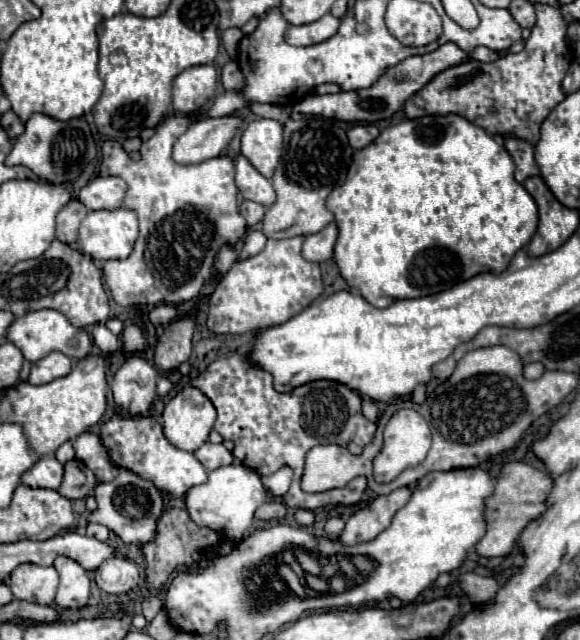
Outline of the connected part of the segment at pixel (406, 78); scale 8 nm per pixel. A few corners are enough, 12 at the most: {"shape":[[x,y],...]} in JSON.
{"shape":[[455,44],[389,66],[365,90],[307,96],[299,114],[379,122],[439,70],[469,58]]}

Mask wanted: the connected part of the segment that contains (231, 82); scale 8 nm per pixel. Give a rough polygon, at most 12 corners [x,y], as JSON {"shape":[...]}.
{"shape":[[237,62],[223,66],[225,90],[241,92],[245,78]]}

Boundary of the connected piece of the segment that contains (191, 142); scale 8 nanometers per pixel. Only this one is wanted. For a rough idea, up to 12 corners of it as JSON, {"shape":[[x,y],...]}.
{"shape":[[233,116],[197,120],[177,138],[185,166],[217,158],[239,128]]}

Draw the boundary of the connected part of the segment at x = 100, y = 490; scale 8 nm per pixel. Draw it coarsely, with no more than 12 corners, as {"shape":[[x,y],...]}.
{"shape":[[121,468],[95,488],[87,522],[127,544],[155,538],[165,504],[151,482]]}

